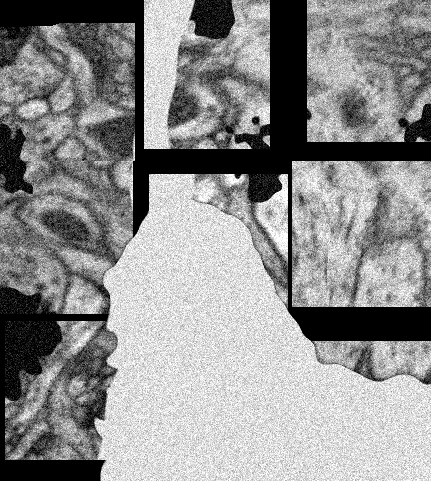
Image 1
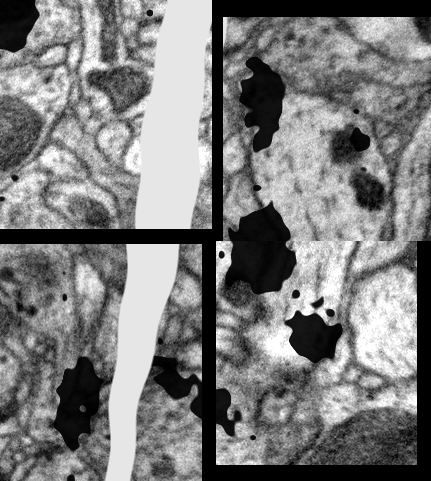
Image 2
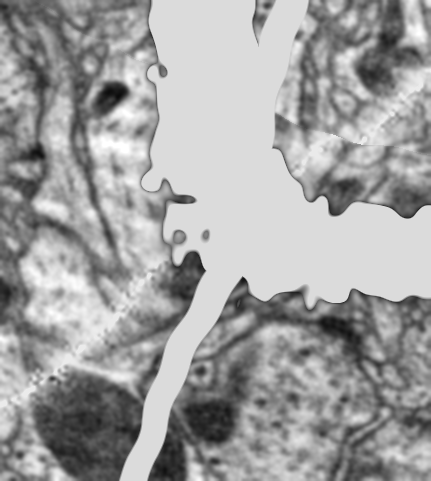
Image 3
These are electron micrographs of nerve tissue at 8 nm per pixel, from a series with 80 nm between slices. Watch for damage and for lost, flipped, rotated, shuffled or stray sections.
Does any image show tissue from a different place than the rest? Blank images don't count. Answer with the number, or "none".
none

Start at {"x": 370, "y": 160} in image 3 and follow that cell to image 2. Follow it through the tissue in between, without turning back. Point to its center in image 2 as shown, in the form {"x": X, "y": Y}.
{"x": 66, "y": 166}

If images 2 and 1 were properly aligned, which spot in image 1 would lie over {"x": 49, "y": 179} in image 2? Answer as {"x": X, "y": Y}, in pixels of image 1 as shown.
{"x": 36, "y": 200}

